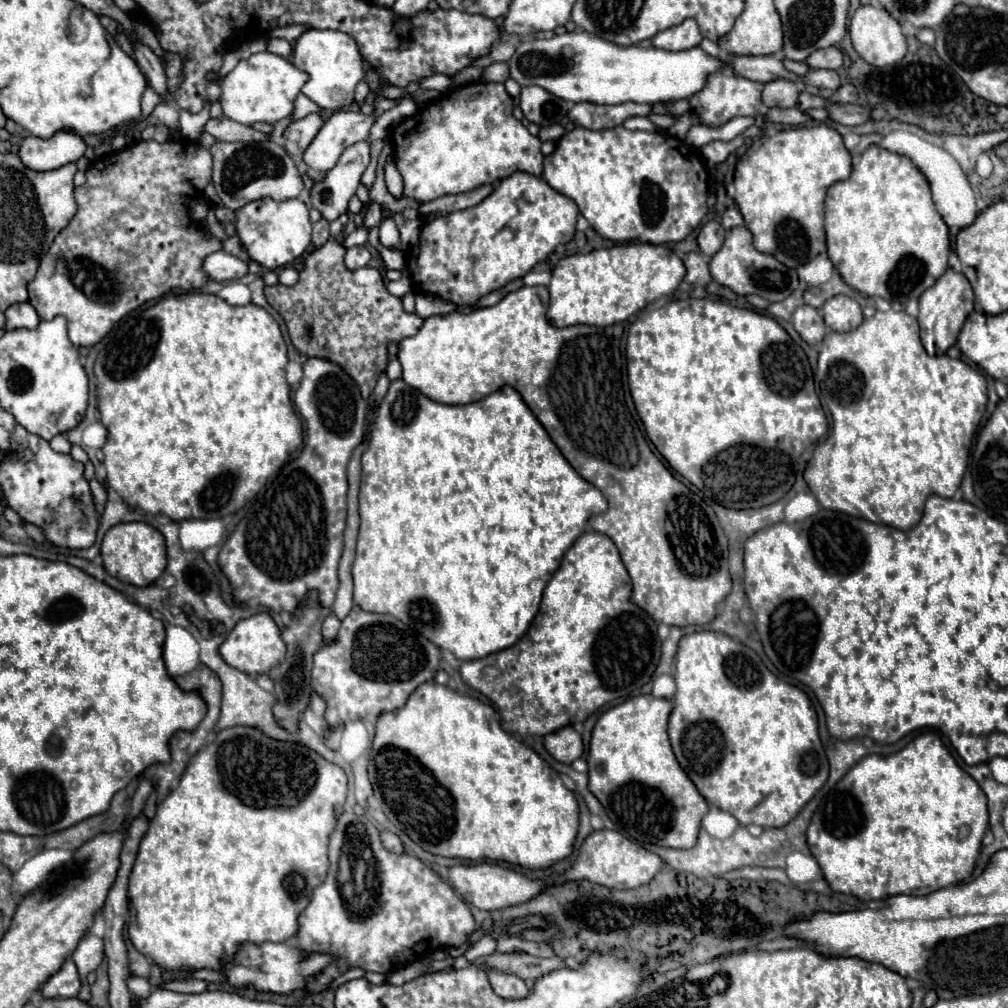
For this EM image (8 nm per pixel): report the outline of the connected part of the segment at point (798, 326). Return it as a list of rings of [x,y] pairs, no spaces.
[[[802,305],[794,311],[792,325],[808,345],[820,343],[826,335],[826,323],[824,323],[820,311],[810,305]]]

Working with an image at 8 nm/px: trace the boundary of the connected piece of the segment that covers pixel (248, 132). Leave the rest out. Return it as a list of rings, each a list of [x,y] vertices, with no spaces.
[[[226,117],[218,119],[208,119],[204,125],[204,133],[210,133],[216,141],[266,141],[266,133],[260,133],[248,125],[240,125],[236,121],[230,121]]]

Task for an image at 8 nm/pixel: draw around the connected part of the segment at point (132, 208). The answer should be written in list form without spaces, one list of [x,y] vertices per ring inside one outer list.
[[[138,141],[132,147],[114,151],[96,159],[86,171],[86,185],[76,187],[78,213],[68,227],[58,233],[48,253],[40,259],[36,277],[28,283],[30,303],[40,319],[64,315],[68,319],[70,341],[76,347],[96,345],[126,313],[146,301],[158,299],[170,289],[200,289],[206,285],[208,275],[202,271],[202,261],[212,251],[222,249],[220,239],[204,239],[202,229],[192,223],[186,205],[182,203],[182,185],[188,185],[188,195],[202,191],[210,181],[212,157],[208,149],[190,141]]]

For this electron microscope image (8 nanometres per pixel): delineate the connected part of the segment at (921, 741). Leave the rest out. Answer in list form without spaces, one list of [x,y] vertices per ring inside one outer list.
[[[924,733],[894,755],[866,755],[860,759],[828,793],[824,807],[814,813],[806,837],[830,889],[862,901],[880,901],[898,893],[926,895],[968,879],[974,871],[986,827],[984,791],[958,767],[936,733]]]

